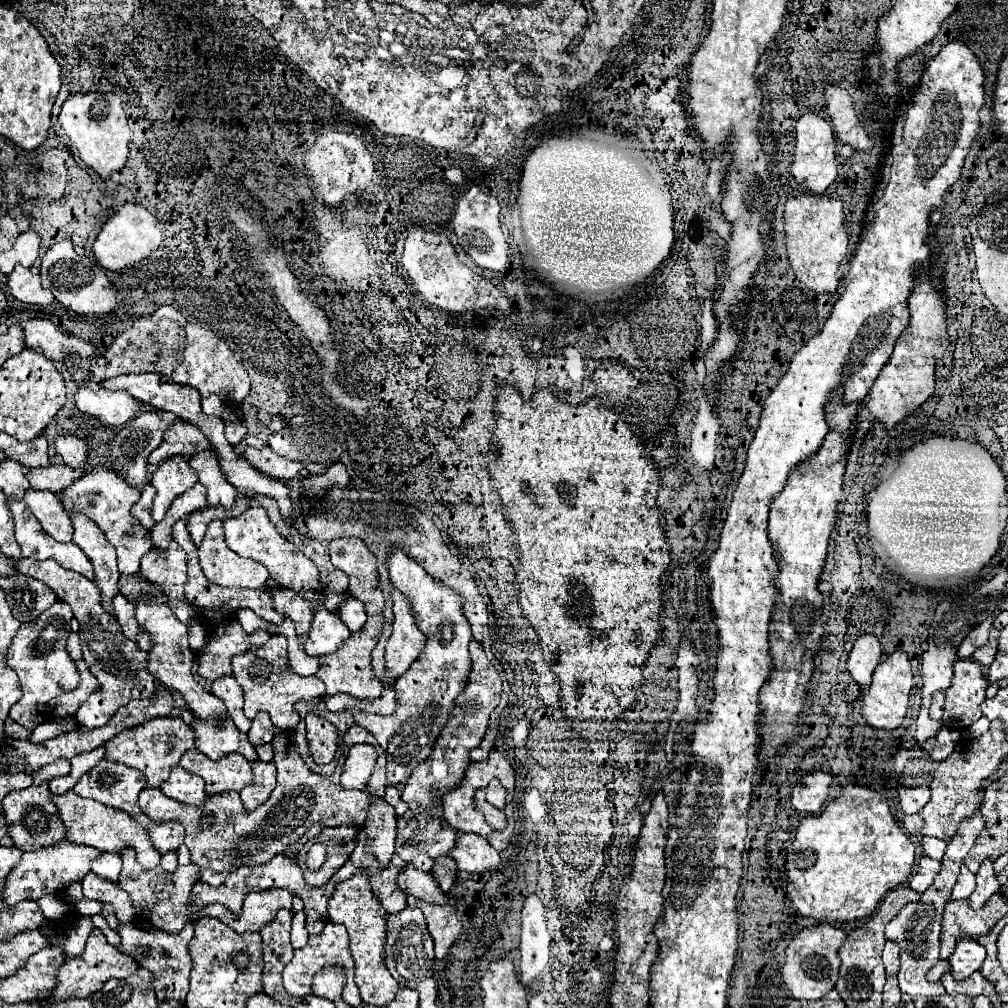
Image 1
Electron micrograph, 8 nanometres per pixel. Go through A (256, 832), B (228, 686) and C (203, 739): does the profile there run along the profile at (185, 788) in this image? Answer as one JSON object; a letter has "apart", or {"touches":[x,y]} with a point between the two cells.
{"A":{"touches":[179,801]},"B":"apart","C":"apart"}

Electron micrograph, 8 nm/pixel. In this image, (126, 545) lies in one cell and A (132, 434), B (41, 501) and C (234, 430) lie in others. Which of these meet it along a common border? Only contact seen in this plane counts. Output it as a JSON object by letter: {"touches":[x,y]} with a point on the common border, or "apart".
{"A":{"touches":[123,477]},"B":{"touches":[61,504]},"C":"apart"}

